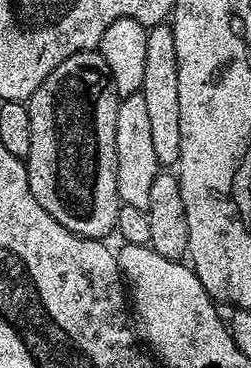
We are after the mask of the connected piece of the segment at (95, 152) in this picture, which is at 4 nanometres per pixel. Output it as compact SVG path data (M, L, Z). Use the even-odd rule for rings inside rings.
M99 50L83 51L74 53L74 57L66 57L66 61L62 61L62 65L58 65L58 69L54 69L54 73L50 73L50 77L46 77L46 81L42 81L42 85L38 85L38 89L26 103L30 113L30 153L26 160L30 193L34 197L34 201L38 201L38 205L42 205L42 209L46 209L46 213L50 213L50 217L54 217L54 221L58 221L58 225L66 225L66 229L70 233L81 235L87 239L107 240L109 238L107 235L116 231L118 213L122 206L118 193L118 169L116 168L116 150L114 149L114 125L118 121L119 104L120 99L112 87L108 66L104 58L100 56Z

